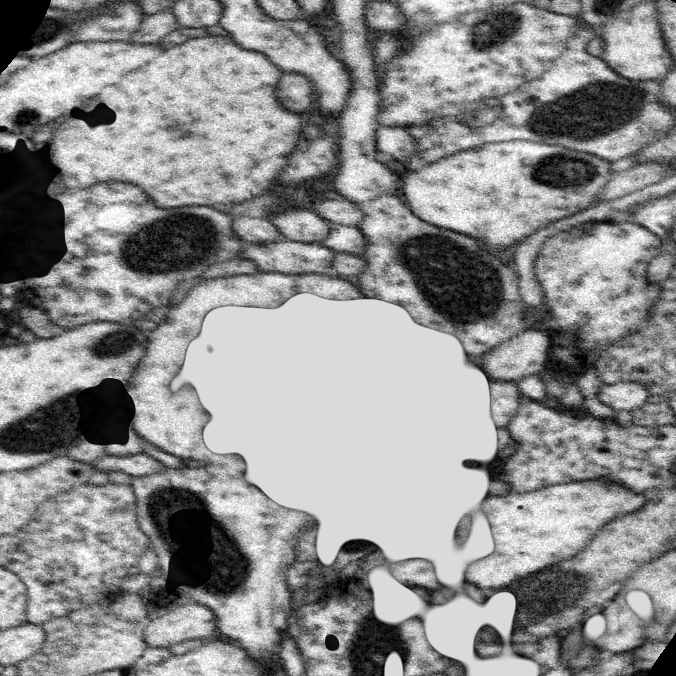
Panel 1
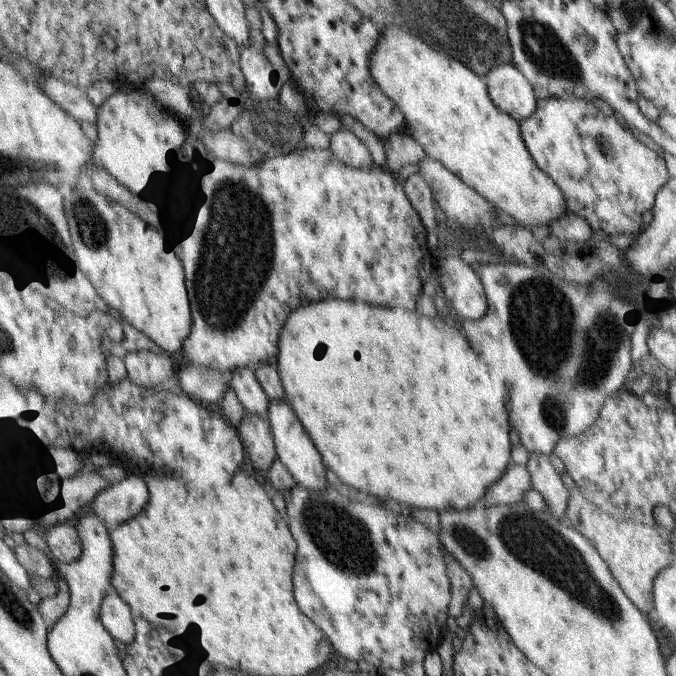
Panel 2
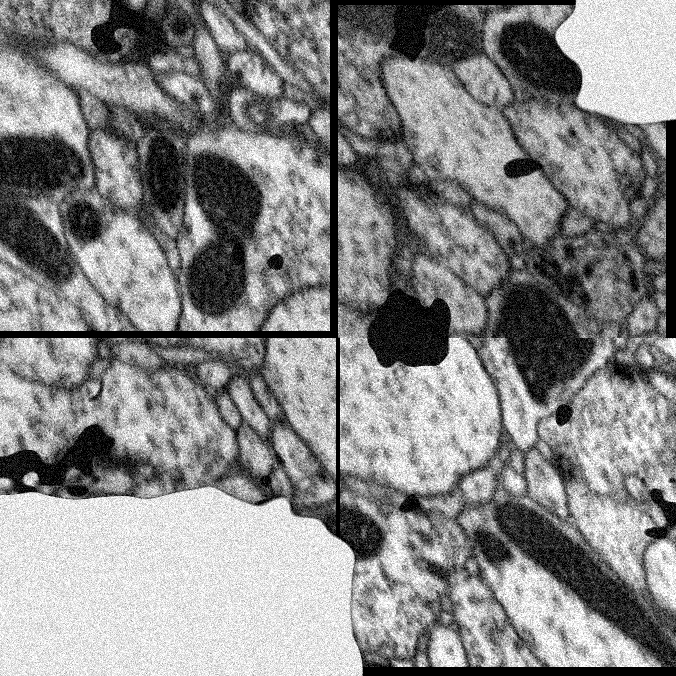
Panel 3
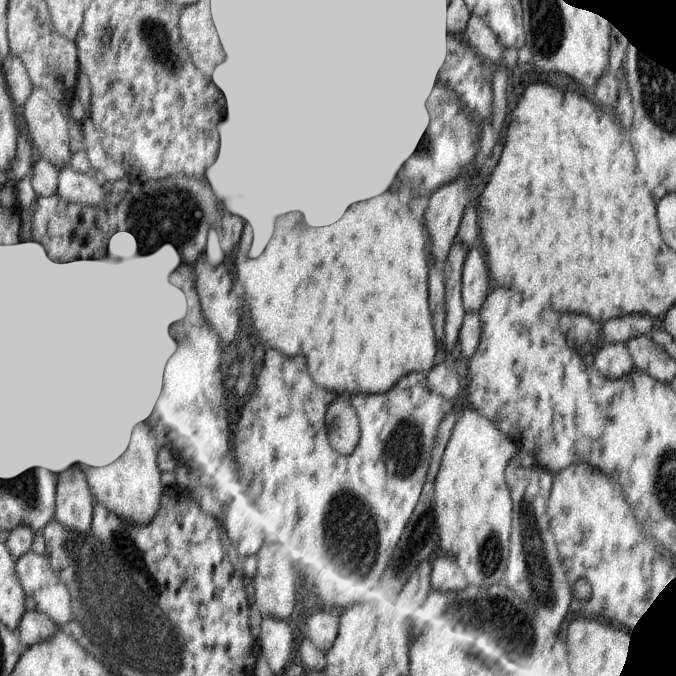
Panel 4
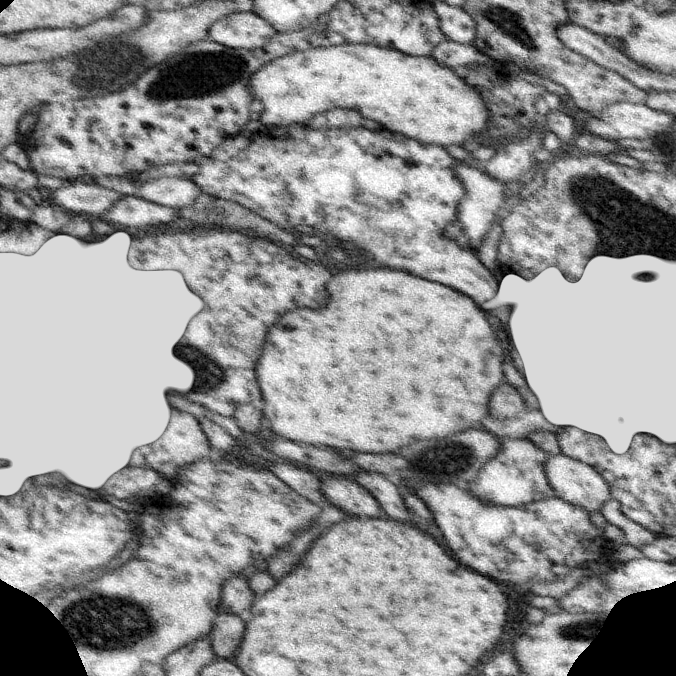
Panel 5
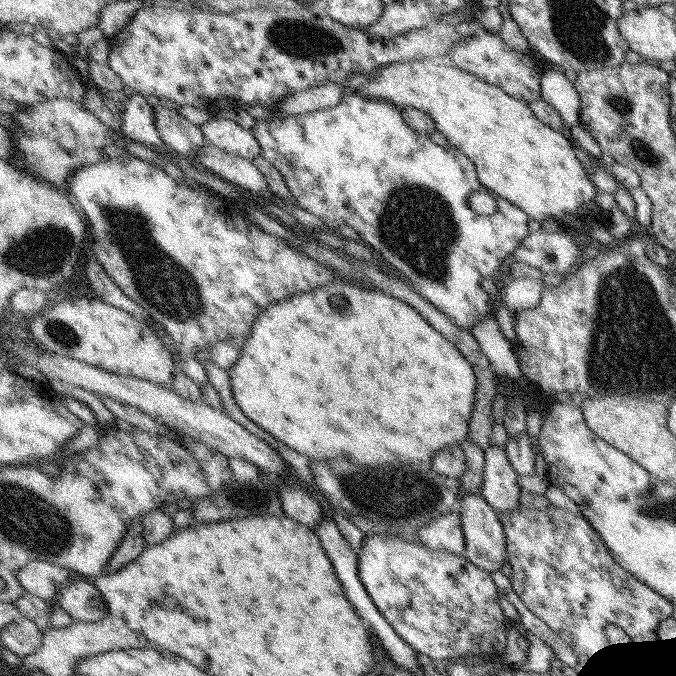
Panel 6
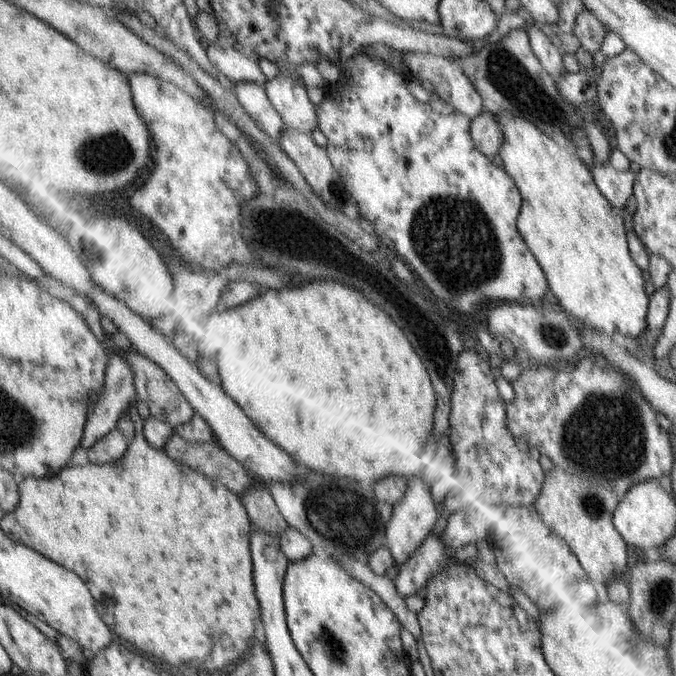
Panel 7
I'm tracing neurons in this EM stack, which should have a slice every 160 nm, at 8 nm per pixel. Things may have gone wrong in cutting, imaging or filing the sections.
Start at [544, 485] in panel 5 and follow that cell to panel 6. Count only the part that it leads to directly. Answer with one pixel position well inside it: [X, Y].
[446, 533]

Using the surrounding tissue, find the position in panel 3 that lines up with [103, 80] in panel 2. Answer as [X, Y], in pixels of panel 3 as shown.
[94, 73]

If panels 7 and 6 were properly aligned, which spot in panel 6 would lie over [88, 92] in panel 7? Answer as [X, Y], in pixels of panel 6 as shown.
[24, 193]

